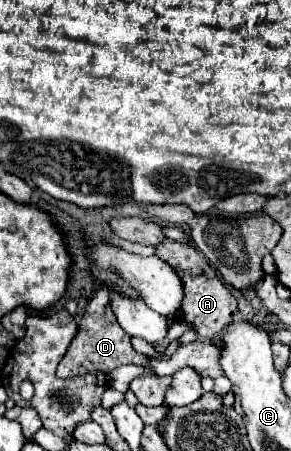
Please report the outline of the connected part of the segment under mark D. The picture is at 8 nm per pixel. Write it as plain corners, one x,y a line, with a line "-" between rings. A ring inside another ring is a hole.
103,284
95,298
87,304
87,310
85,310
85,316
81,318
81,326
79,326
79,332
77,336
73,338
67,354
63,360
69,360
69,364
81,364
85,370
89,372
95,372
95,370
103,370
103,372
113,372
117,366
123,366
123,364
135,364
135,366
141,366
147,370
147,364
149,364
149,356
145,354
137,354
137,350
131,346
131,336
119,326
117,322
117,316
113,314
113,308
109,304
109,294
115,292
115,288

